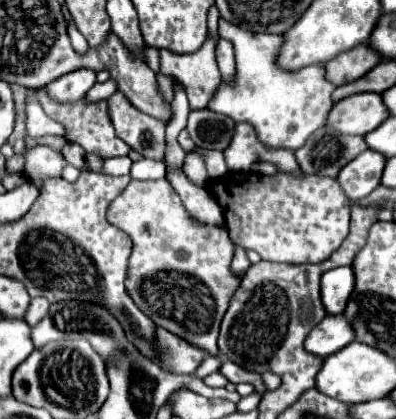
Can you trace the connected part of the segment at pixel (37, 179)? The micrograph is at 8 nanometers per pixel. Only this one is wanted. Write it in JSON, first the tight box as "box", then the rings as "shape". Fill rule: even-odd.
{"box":[23,147,65,187],"shape":[[[29,147],[23,153],[25,157],[25,177],[35,183],[35,187],[41,187],[45,179],[57,179],[61,177],[65,159],[61,153],[53,151],[51,147]]]}

